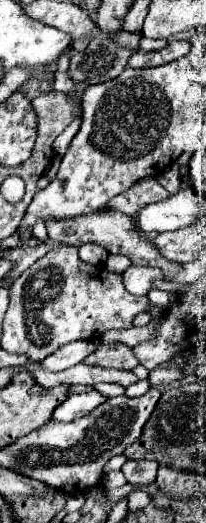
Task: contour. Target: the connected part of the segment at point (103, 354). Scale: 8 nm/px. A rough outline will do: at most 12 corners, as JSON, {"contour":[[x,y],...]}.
{"contour":[[123,343],[99,345],[83,363],[133,371],[139,363]]}

